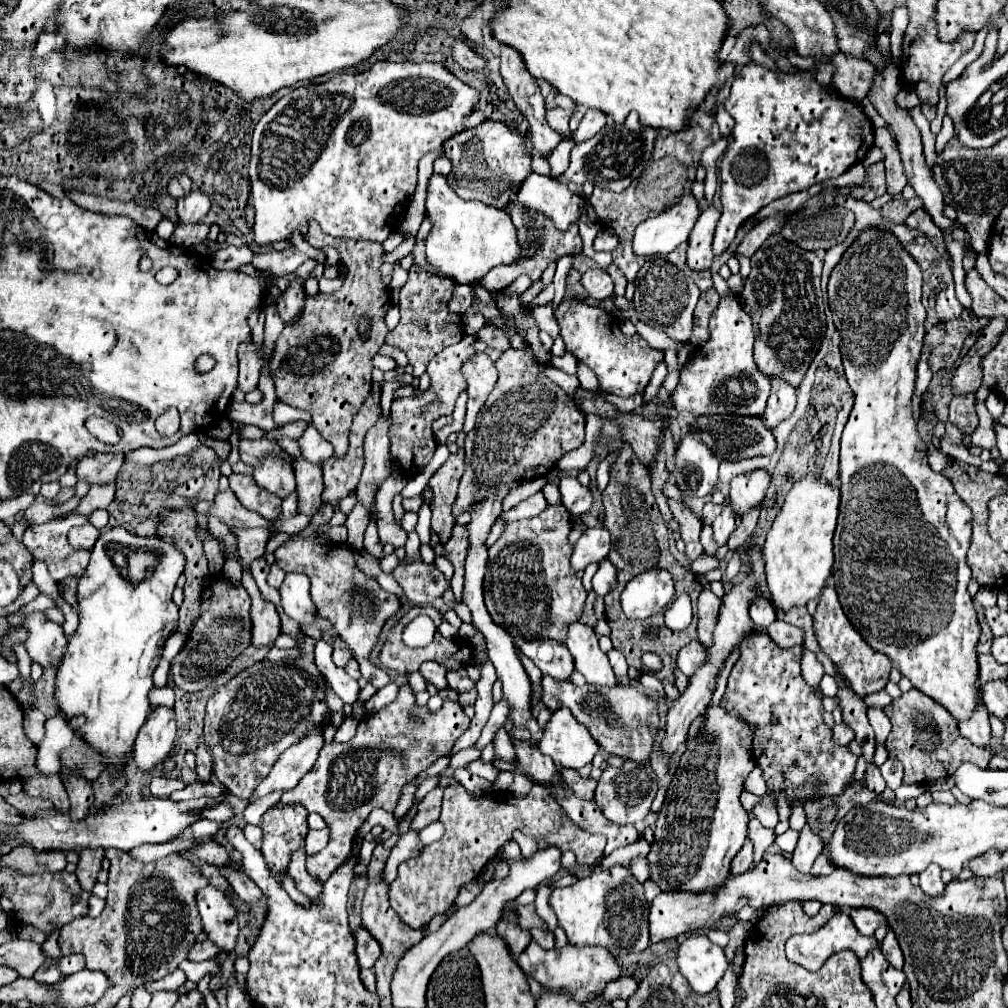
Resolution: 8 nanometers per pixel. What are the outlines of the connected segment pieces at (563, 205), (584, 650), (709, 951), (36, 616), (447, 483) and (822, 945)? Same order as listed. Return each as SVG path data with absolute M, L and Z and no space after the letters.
M535 172L527 182L523 182L517 200L527 208L545 214L561 232L569 230L569 226L573 226L581 216L579 194L573 194L565 182L539 176Z
M574 622L569 625L565 640L571 656L575 658L575 670L579 670L589 684L595 686L615 686L617 676L609 664L607 654L597 644L597 634L591 626Z
M689 936L677 950L677 964L679 964L679 970L681 974L687 978L687 982L691 984L691 988L697 992L697 994L707 994L711 992L717 982L721 980L721 976L725 974L727 970L727 960L725 960L725 954L723 954L723 948L717 946L717 944L711 944L707 940L707 936Z
M33 612L27 618L27 628L31 630L31 638L27 640L25 648L31 660L43 668L57 668L67 648L67 636L63 628L45 620L41 612Z
M451 454L447 462L429 480L429 486L433 488L433 500L430 504L431 528L441 536L443 544L449 540L455 524L452 508L457 498L461 474L463 474L463 456Z
M839 912L835 918L831 918L821 930L813 932L813 934L799 934L799 936L791 936L786 942L785 953L787 958L795 964L805 966L807 970L819 970L823 966L823 962L841 950L853 950L857 954L857 958L865 958L873 948L879 948L879 942L875 936L863 936L859 934L859 930L855 928L855 924L851 922L851 916L845 912Z

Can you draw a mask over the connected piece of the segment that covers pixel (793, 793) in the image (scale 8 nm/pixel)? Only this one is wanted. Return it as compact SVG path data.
M761 632L757 636L749 636L741 642L741 658L735 662L727 690L721 700L721 708L727 714L735 714L737 718L743 718L745 724L749 724L753 732L753 754L755 762L763 770L763 778L767 780L767 792L777 798L779 790L787 792L787 798L833 798L835 794L841 794L841 790L853 782L853 770L857 764L857 756L851 754L847 748L839 748L831 742L831 730L823 724L824 709L822 701L815 698L813 688L803 680L801 676L801 646L791 648L779 648L767 632Z

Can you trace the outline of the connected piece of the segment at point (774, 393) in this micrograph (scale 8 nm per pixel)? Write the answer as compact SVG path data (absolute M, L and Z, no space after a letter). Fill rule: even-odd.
M771 380L771 394L767 400L767 408L765 408L765 422L767 426L773 430L777 428L783 420L787 420L797 404L797 396L795 396L795 388L787 386L787 382L779 382L779 380Z

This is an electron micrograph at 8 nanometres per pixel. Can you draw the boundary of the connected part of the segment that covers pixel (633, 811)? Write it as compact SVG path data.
M627 760L623 768L609 766L603 770L603 776L599 778L597 790L595 790L595 802L601 808L601 812L615 824L627 826L643 820L651 808L651 802L657 792L657 776L649 764Z

